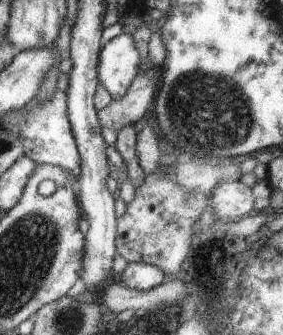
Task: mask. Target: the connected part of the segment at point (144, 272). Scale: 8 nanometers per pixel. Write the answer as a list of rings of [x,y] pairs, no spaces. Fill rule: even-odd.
[[[131,262],[127,264],[123,273],[118,274],[117,280],[128,288],[147,291],[163,283],[165,273],[145,262]]]

